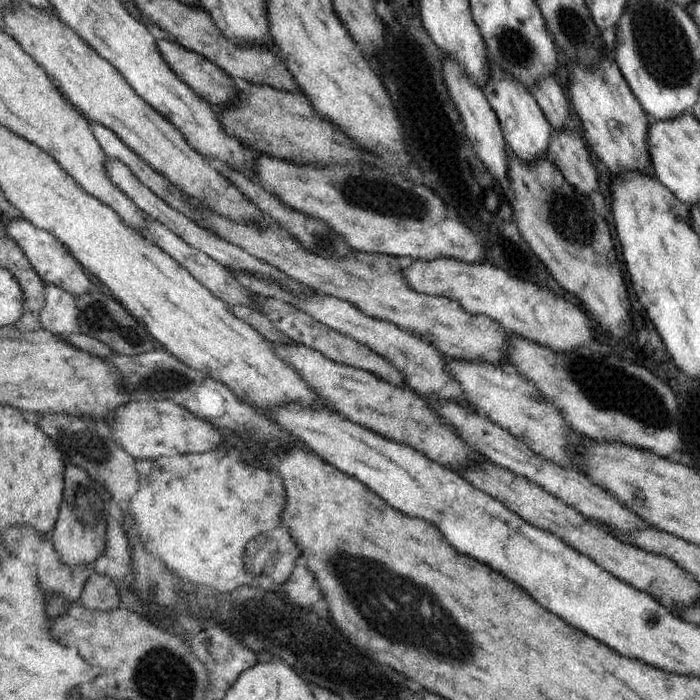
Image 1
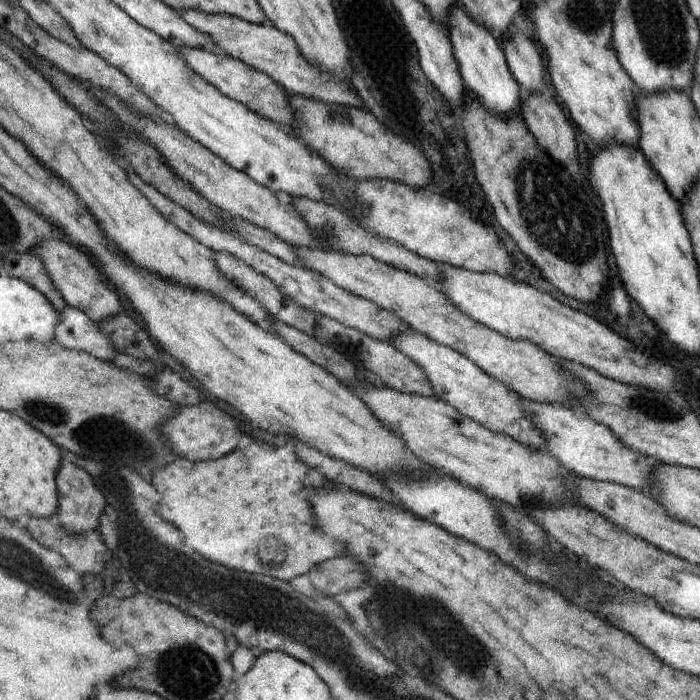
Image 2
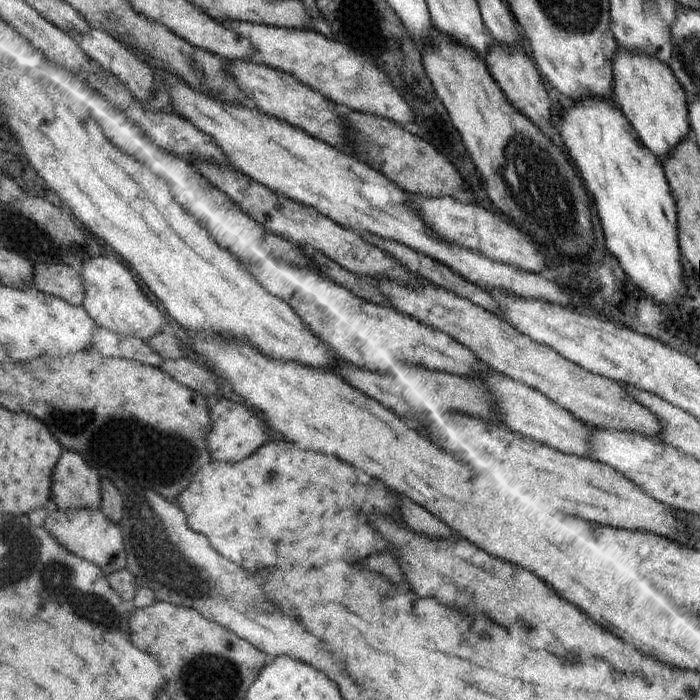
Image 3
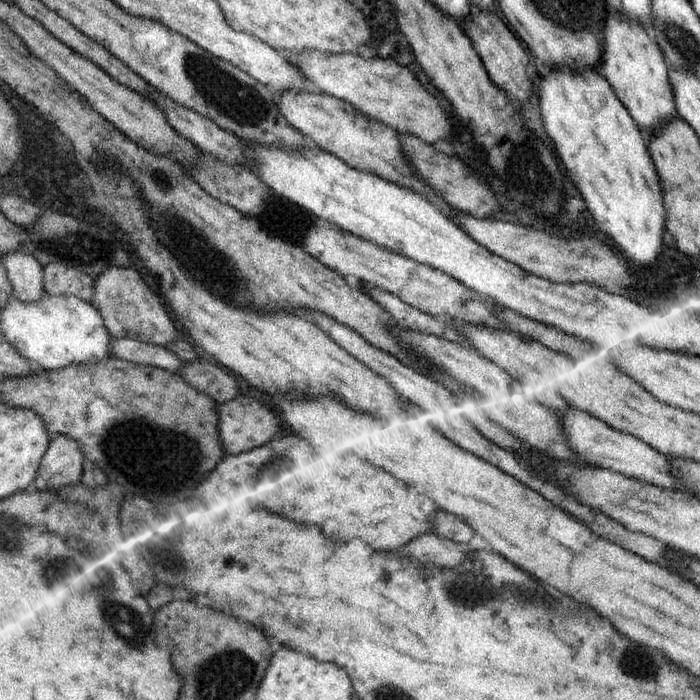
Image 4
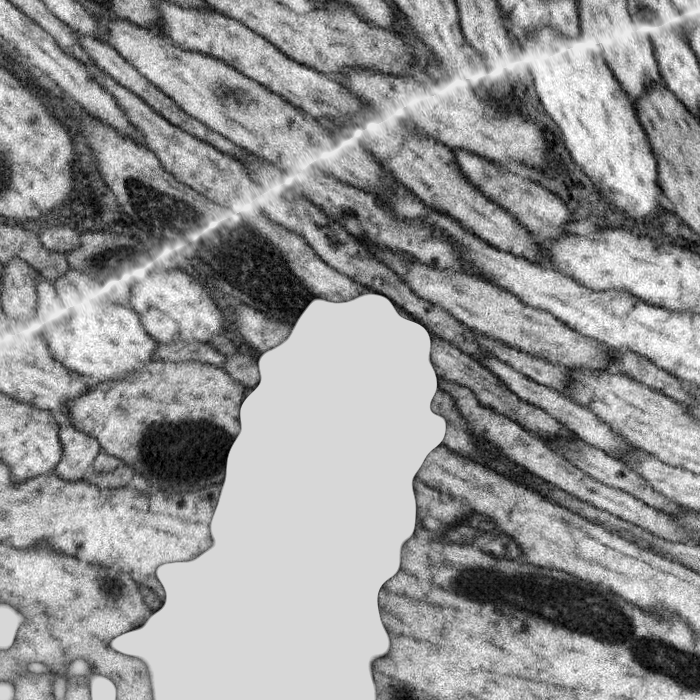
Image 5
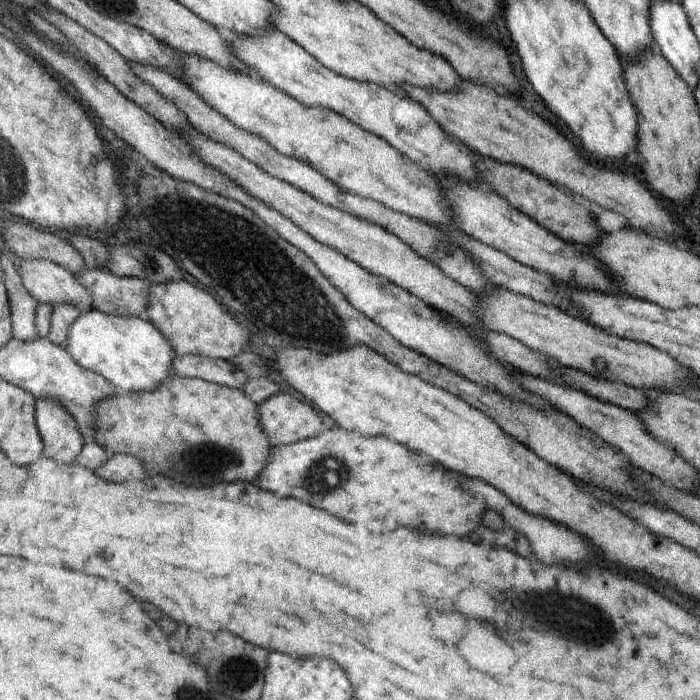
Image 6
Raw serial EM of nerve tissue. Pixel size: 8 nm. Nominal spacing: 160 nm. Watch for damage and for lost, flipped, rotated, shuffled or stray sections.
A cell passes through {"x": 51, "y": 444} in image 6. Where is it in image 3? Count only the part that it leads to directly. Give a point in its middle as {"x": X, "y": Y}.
{"x": 76, "y": 486}

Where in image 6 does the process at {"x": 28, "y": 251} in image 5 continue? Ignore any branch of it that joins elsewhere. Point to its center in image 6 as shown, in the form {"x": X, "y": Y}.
{"x": 29, "y": 244}

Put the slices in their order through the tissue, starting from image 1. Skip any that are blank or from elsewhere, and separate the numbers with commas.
1, 2, 3, 4, 5, 6

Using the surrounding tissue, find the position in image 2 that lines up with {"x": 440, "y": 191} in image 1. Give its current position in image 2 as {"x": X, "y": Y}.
{"x": 427, "y": 190}

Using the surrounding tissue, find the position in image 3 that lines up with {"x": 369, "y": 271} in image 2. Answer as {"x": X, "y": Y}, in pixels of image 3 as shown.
{"x": 364, "y": 267}

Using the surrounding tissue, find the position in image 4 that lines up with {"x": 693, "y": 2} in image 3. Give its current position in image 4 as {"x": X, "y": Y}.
{"x": 692, "y": 9}

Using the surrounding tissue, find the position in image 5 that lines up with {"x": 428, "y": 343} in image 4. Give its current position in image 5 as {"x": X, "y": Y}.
{"x": 438, "y": 340}

